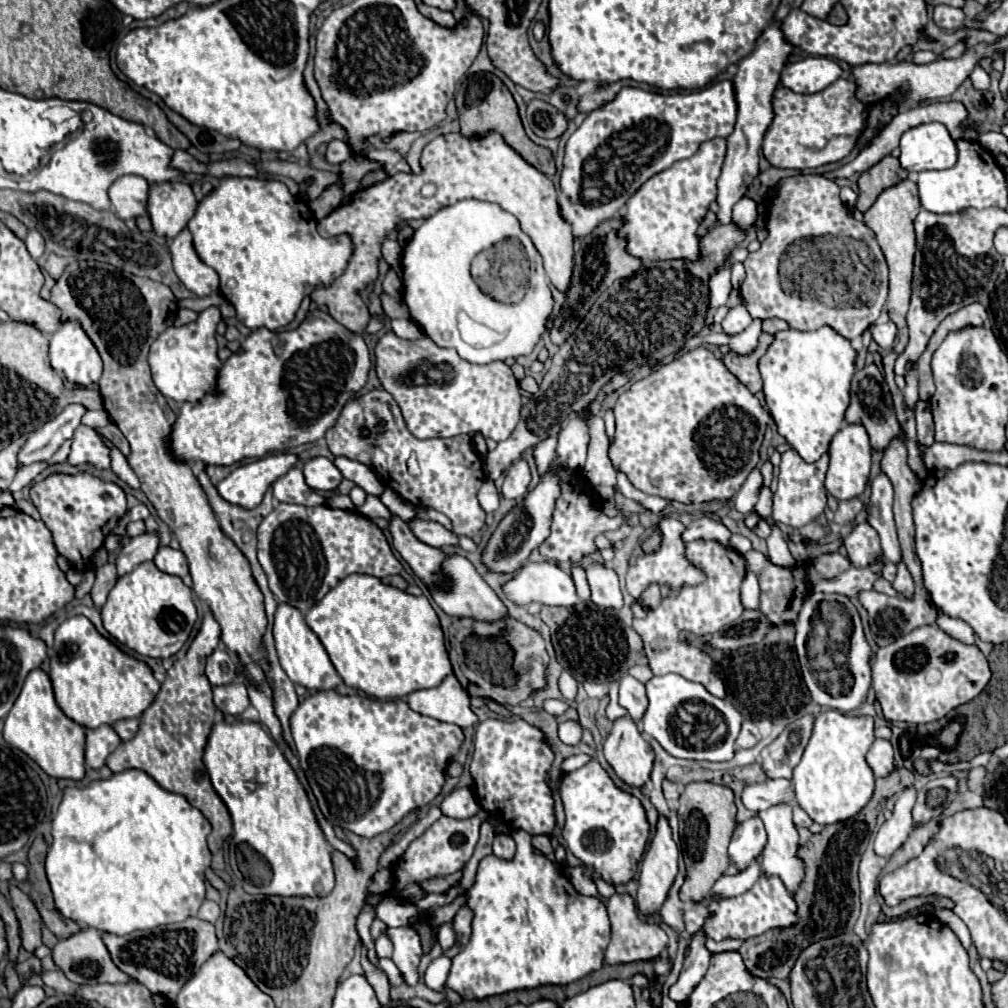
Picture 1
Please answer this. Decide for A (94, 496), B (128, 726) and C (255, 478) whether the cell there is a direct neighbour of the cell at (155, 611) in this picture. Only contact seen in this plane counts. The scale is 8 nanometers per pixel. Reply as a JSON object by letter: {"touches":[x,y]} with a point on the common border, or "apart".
{"A":"apart","B":"apart","C":"apart"}

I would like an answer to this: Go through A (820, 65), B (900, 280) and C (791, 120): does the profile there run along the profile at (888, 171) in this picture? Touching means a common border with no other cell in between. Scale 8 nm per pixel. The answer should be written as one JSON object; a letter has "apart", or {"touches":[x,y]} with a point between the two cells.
{"A":"apart","B":{"touches":[884,190]},"C":"apart"}

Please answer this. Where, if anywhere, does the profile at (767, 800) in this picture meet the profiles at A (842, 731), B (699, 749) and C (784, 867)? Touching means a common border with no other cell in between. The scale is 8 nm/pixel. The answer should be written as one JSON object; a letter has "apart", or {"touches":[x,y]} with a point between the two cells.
{"A":{"touches":[793,790]},"B":"apart","C":{"touches":[775,805]}}

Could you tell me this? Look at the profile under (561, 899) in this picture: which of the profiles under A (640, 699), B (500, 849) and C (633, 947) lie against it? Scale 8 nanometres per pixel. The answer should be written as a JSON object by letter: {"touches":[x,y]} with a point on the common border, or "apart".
{"A":"apart","B":{"touches":[514,852]},"C":{"touches":[609,929]}}

